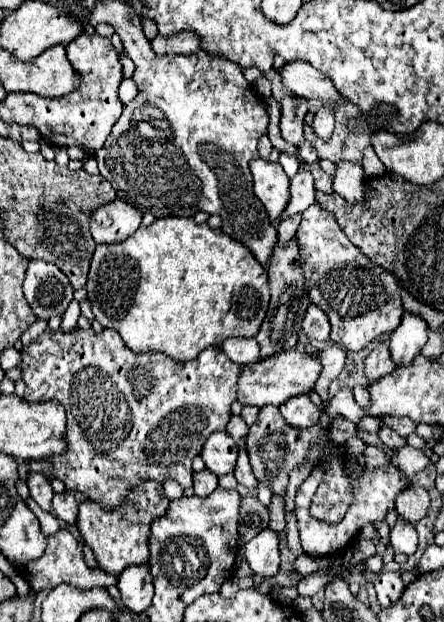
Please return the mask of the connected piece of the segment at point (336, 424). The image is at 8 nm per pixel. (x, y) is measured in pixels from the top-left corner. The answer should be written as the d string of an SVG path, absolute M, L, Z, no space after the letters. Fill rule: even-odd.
M338 416L330 425L328 436L336 444L345 444L351 437L356 436L356 425Z

